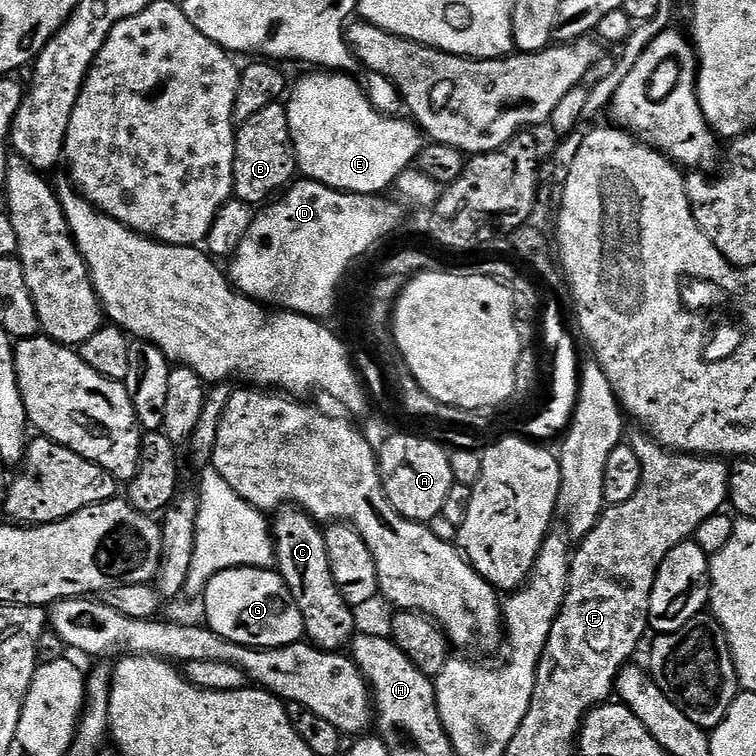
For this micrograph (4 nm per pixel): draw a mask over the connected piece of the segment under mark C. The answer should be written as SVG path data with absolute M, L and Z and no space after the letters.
M295 506L279 509L271 521L271 526L272 539L276 542L276 568L302 614L307 643L324 652L340 652L347 649L358 632L357 613L342 598L334 582L334 574L330 574L330 558L326 558L324 528L308 513Z

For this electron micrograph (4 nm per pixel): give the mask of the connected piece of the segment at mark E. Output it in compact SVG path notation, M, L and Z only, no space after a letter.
M348 74L316 75L320 76L304 76L293 88L291 85L286 100L299 171L307 179L317 180L343 192L357 192L363 196L387 193L399 176L415 165L416 156L422 149L419 127L407 119L391 120L391 115L374 110L374 106L368 101L368 95L360 87L359 79Z

